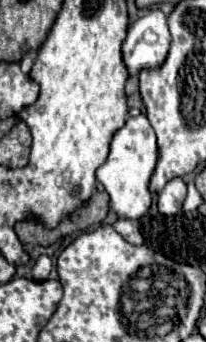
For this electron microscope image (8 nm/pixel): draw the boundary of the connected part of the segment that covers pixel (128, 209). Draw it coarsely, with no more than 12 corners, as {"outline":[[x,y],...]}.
{"outline":[[141,113],[115,131],[97,181],[111,209],[139,219],[151,205],[155,131]]}

